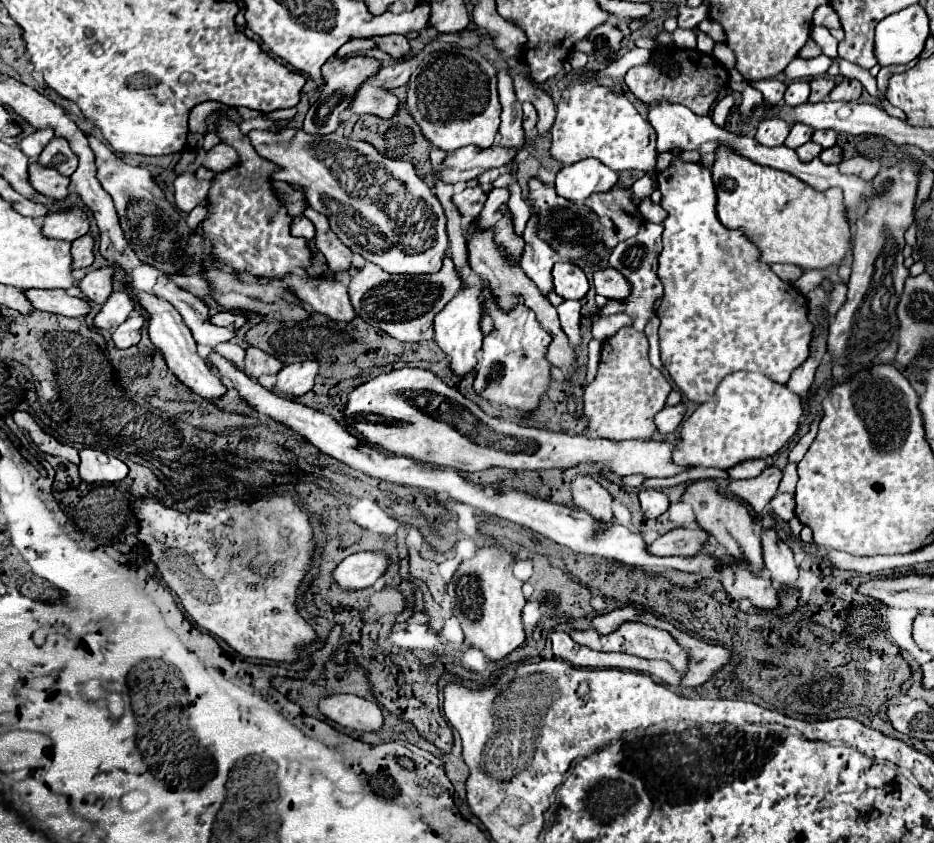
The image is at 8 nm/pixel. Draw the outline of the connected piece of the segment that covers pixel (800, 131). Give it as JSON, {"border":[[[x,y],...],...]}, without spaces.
{"border":[[[796,122],[796,126],[790,128],[790,134],[788,134],[788,138],[786,138],[784,144],[786,144],[788,148],[798,148],[798,146],[810,142],[812,134],[814,134],[814,130],[812,130],[810,126],[806,126],[806,124],[798,124],[798,122]]]}

